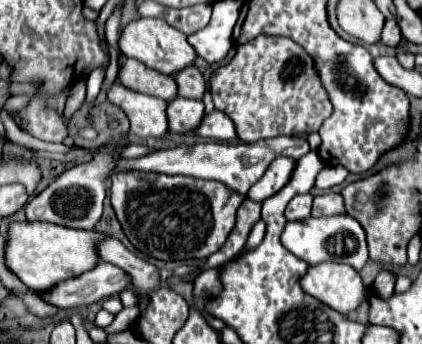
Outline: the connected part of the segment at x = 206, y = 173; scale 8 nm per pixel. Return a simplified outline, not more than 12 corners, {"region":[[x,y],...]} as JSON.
{"region":[[302,136],[196,144],[120,160],[146,170],[216,180],[246,196],[278,156],[310,152]]}

